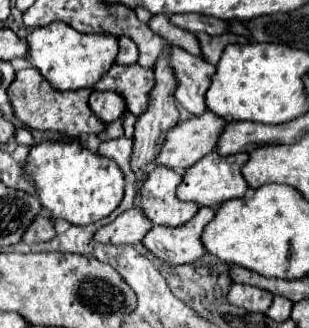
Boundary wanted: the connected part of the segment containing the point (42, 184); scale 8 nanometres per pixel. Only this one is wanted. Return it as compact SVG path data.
M43 141L43 143L33 145L29 151L29 157L27 157L25 173L33 179L33 183L37 187L37 195L39 195L43 207L47 207L51 211L51 217L65 219L73 225L89 225L89 223L95 223L95 221L107 217L111 211L115 211L119 207L119 203L123 199L125 175L119 169L119 165L109 157L89 151L79 141Z

